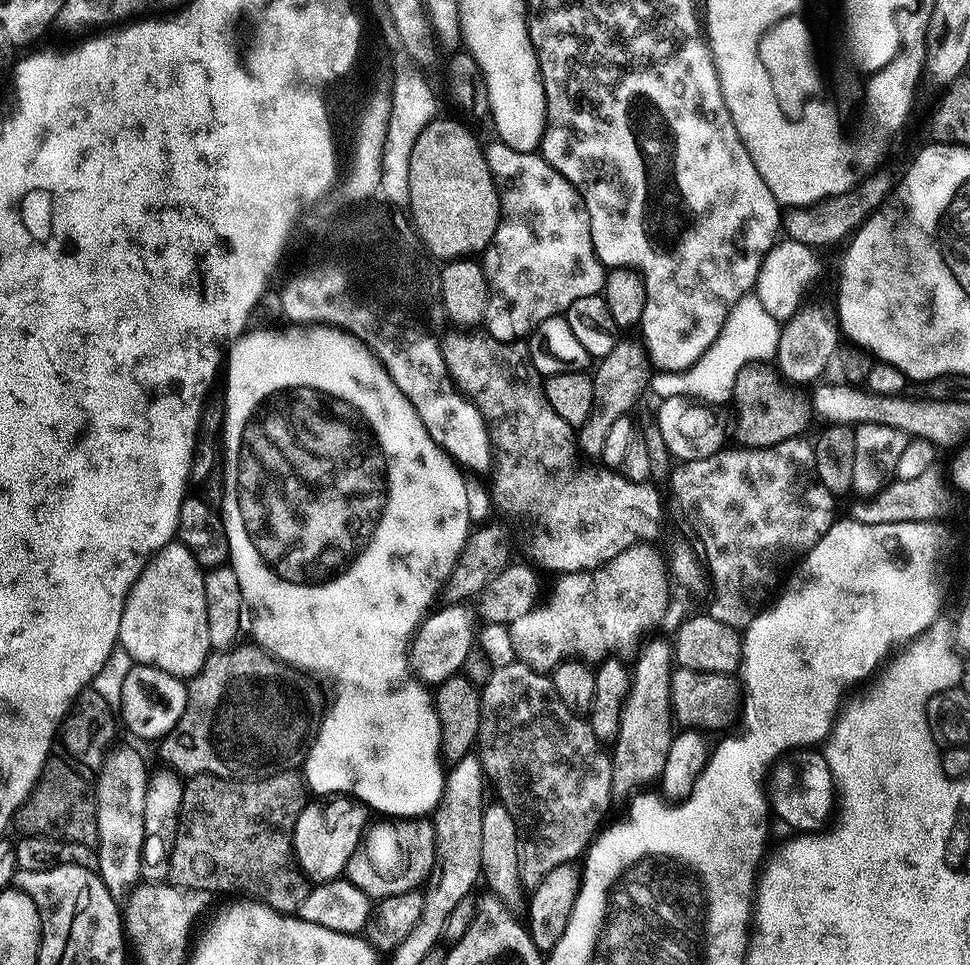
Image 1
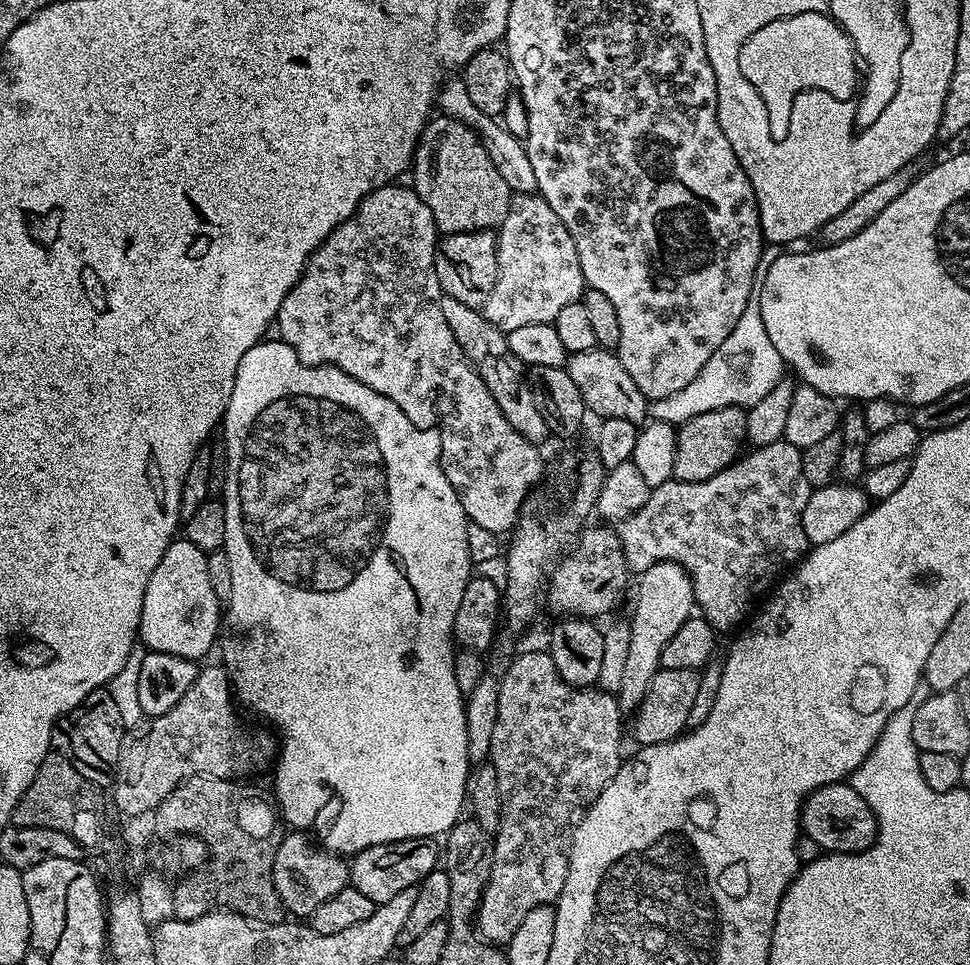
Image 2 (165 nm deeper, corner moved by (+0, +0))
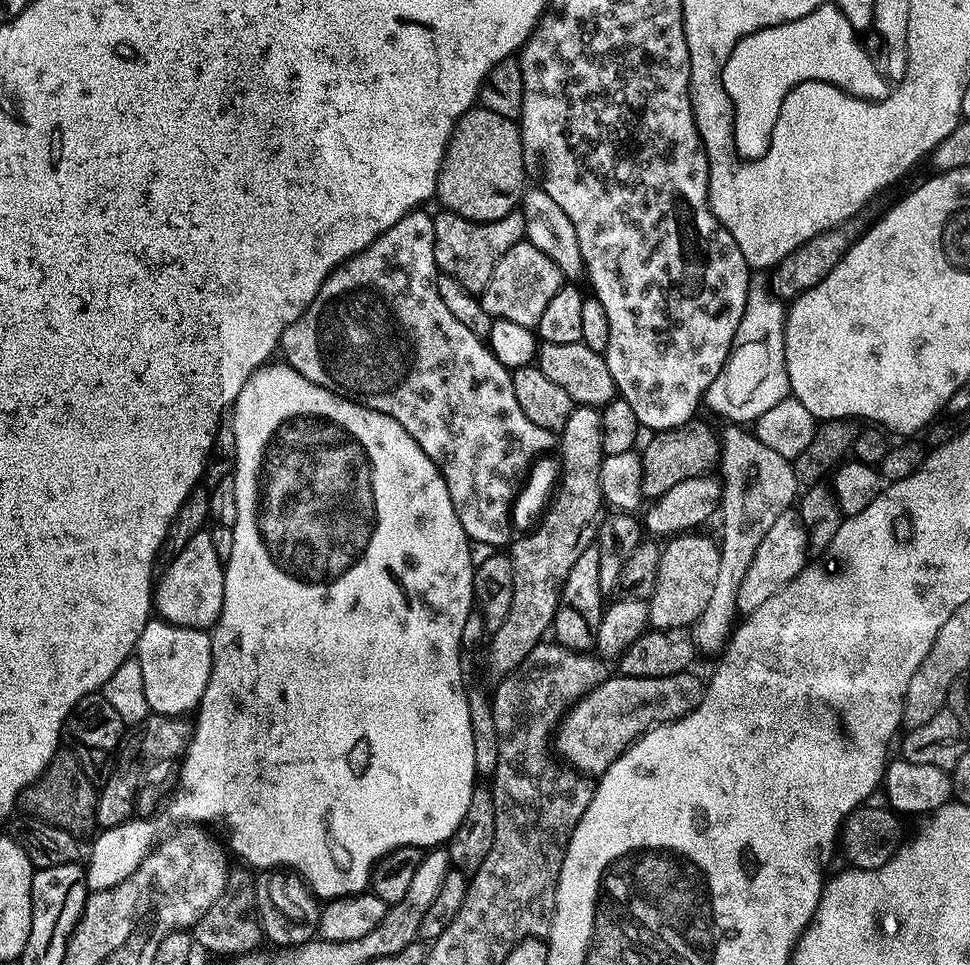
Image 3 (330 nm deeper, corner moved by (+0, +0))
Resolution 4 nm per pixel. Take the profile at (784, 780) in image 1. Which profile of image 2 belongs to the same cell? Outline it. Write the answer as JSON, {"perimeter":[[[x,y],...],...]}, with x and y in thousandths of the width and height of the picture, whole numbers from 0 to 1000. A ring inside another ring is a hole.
{"perimeter":[[[874,810],[853,812],[833,824],[827,834],[825,856],[828,865],[851,884],[892,883],[903,872],[903,846]]]}

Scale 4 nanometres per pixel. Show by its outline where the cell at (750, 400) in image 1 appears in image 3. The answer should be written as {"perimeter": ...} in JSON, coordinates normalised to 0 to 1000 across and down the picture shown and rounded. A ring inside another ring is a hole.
{"perimeter":[[[722,433],[707,436],[698,444],[689,444],[686,448],[677,448],[671,453],[665,464],[662,464],[662,508],[668,516],[679,516],[691,508],[691,504],[699,504],[699,499],[707,499],[707,495],[725,493],[735,488],[742,476],[742,453],[739,445],[725,439]]]}

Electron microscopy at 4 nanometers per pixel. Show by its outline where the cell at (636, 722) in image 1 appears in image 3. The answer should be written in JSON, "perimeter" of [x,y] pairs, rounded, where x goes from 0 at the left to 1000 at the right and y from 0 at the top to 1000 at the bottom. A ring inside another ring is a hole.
{"perimeter":[[[698,553],[684,565],[676,606],[668,622],[668,646],[673,652],[704,651],[716,648],[732,624],[738,600],[742,570],[737,559],[722,553]]]}

